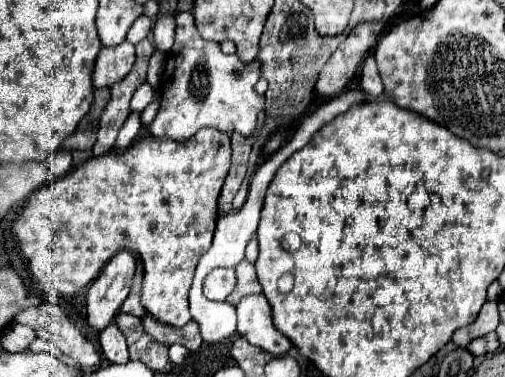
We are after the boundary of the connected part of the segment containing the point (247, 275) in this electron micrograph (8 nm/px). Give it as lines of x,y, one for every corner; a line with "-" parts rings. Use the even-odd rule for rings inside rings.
246,258
236,266
236,280
238,282
236,282
234,290
226,298
230,304
238,304
240,298
244,298
248,294
260,294
262,292
260,284
258,284
258,278
256,278
254,264
250,264

